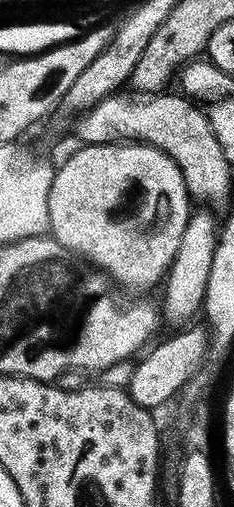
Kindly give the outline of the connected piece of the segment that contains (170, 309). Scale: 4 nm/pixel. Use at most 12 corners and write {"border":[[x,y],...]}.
{"border":[[194,211],[163,282],[161,318],[202,311],[217,220]]}

